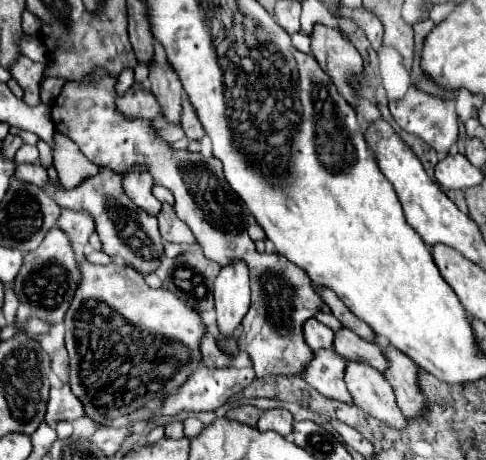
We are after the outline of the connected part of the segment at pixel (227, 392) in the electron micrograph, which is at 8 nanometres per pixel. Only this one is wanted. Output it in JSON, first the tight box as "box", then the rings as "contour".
{"box":[160,367,256,417],"contour":[[[200,367],[196,373],[192,373],[192,377],[174,393],[168,397],[168,401],[164,403],[160,415],[162,417],[172,417],[180,411],[212,411],[216,407],[220,407],[222,403],[226,403],[226,399],[238,391],[242,391],[244,387],[248,387],[252,381],[256,379],[254,369],[236,369],[236,367],[222,367],[222,369],[214,369],[214,367]]]}

